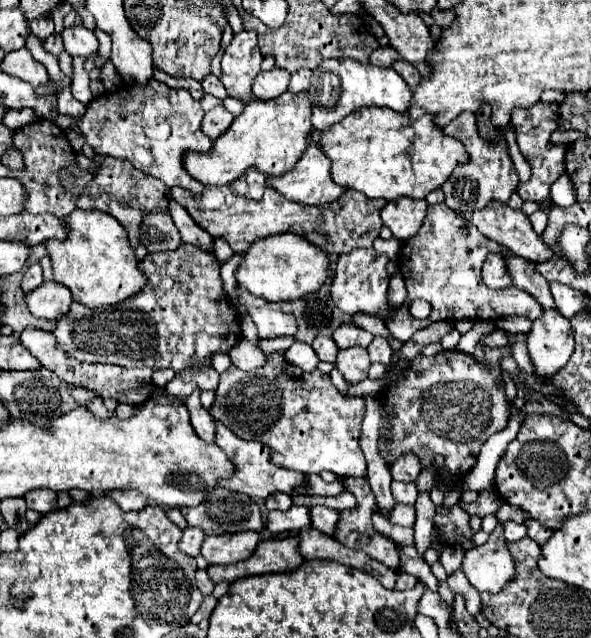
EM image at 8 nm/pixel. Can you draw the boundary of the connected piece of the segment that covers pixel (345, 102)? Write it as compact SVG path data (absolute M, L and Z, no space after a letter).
M325 60L319 68L313 70L311 86L309 86L309 100L313 104L313 126L323 132L329 130L333 124L343 120L353 110L361 106L385 106L393 108L395 112L407 112L411 102L411 90L405 80L393 68L379 68L379 66L365 66L355 60Z

